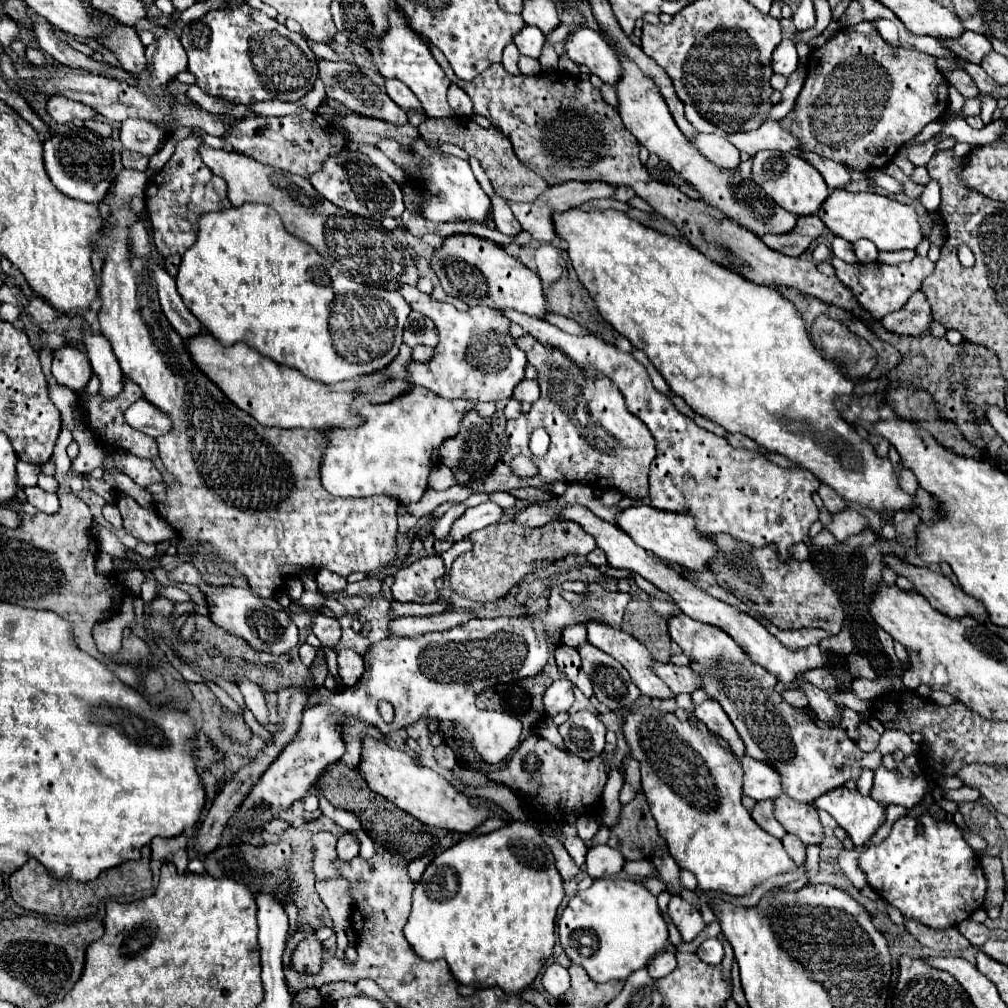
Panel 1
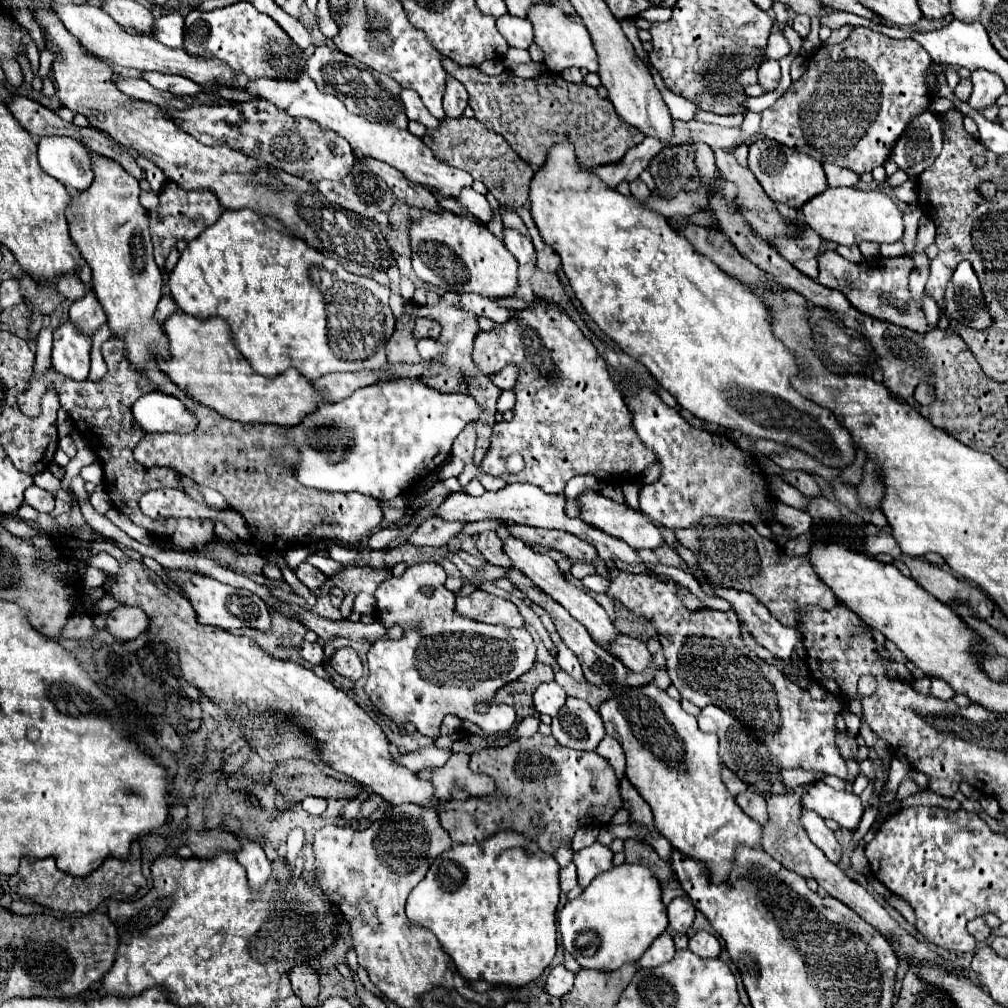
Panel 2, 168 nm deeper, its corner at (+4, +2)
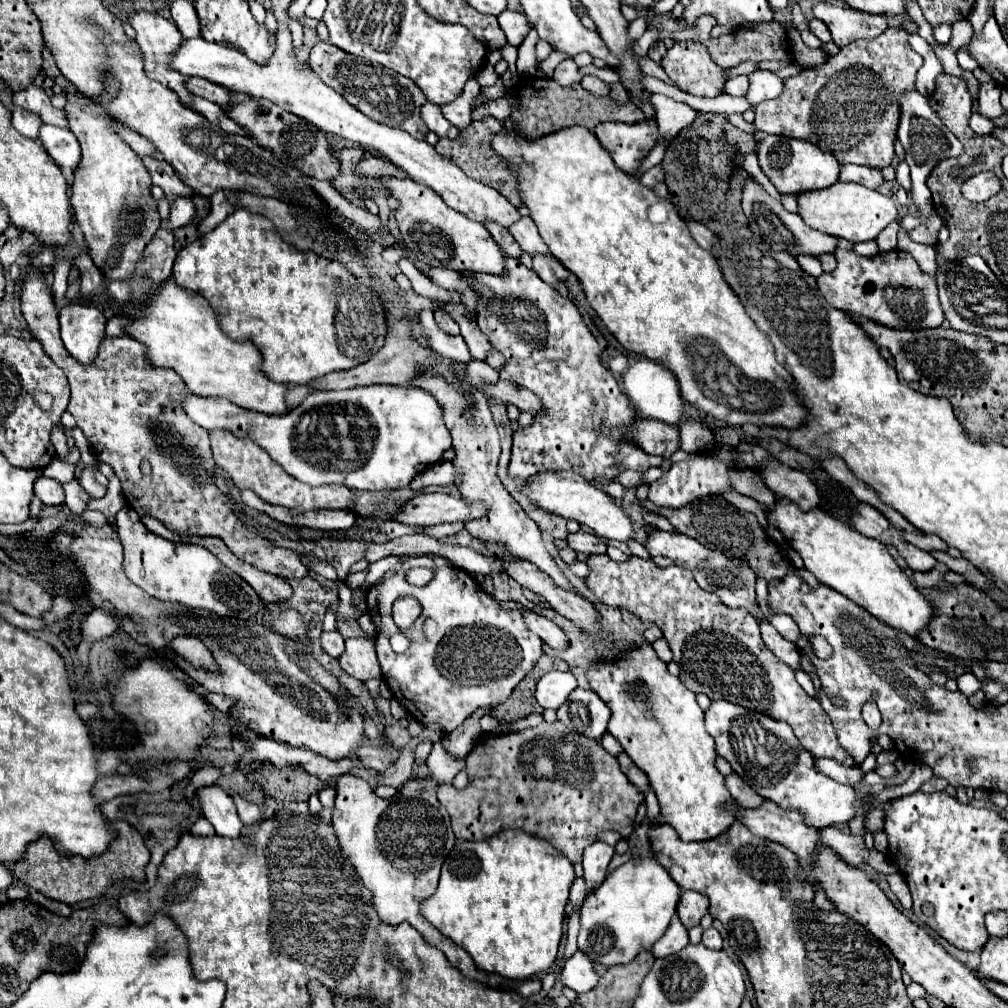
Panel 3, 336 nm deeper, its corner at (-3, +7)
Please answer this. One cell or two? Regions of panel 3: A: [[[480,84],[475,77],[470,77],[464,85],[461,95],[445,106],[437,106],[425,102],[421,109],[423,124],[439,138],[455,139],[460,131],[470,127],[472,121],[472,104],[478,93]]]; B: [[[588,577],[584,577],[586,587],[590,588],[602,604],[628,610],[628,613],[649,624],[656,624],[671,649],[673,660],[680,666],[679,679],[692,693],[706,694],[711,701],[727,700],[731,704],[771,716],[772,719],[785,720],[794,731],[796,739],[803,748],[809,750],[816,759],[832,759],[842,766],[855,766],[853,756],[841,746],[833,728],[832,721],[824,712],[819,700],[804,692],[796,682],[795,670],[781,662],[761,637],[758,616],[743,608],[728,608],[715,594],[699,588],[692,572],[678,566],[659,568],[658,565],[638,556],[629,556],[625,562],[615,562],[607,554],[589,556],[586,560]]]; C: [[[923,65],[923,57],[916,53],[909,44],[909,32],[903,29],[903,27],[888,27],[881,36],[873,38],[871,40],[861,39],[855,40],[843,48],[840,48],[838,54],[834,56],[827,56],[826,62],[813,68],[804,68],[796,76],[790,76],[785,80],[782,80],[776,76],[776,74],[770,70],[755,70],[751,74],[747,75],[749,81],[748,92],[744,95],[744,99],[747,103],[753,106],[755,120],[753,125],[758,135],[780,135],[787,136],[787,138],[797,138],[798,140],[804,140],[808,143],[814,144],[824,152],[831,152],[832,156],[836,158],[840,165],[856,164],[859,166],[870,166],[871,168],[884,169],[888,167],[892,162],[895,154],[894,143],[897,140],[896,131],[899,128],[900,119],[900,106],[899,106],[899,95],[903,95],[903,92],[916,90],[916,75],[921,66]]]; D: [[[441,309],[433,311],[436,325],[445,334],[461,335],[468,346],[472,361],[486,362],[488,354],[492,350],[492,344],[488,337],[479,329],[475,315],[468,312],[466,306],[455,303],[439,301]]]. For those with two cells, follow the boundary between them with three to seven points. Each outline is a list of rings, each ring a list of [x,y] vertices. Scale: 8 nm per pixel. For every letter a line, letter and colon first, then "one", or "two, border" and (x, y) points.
A: two, border (441, 107), (441, 113), (460, 130)
B: one
C: two, border (783, 80), (781, 92), (776, 97), (766, 99), (753, 107)
D: two, border (440, 309), (443, 309), (456, 322), (461, 334)

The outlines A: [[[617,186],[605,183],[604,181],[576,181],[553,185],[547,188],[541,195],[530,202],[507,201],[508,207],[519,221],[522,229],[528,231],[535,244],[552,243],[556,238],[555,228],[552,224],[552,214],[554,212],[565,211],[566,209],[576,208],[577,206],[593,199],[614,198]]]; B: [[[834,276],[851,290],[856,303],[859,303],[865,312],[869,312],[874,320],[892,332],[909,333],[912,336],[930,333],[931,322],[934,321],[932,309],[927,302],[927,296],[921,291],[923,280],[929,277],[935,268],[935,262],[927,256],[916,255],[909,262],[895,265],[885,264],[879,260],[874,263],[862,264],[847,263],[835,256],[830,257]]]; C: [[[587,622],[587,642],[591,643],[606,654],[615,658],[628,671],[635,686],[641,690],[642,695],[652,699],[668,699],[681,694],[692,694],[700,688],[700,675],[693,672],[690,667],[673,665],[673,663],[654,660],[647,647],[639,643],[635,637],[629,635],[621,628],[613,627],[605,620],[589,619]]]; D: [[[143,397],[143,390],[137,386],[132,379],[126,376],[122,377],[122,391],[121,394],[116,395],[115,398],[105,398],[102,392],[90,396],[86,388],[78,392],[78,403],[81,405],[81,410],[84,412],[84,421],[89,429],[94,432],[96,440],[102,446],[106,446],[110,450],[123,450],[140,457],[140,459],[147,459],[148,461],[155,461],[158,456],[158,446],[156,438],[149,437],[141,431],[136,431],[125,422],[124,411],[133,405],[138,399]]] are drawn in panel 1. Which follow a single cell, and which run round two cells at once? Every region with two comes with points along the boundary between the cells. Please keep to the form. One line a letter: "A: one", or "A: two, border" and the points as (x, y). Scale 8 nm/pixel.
A: one
B: two, border (920, 290), (917, 289), (899, 310), (889, 312), (880, 322)
C: two, border (654, 660), (651, 664), (653, 673), (674, 695)
D: one

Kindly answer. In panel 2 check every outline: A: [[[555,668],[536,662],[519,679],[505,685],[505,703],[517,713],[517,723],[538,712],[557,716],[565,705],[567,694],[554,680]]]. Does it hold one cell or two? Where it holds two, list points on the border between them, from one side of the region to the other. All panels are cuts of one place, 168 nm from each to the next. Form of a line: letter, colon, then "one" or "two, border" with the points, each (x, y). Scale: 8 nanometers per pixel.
A: two, border (553, 680), (542, 682), (532, 693), (532, 704), (536, 711)

